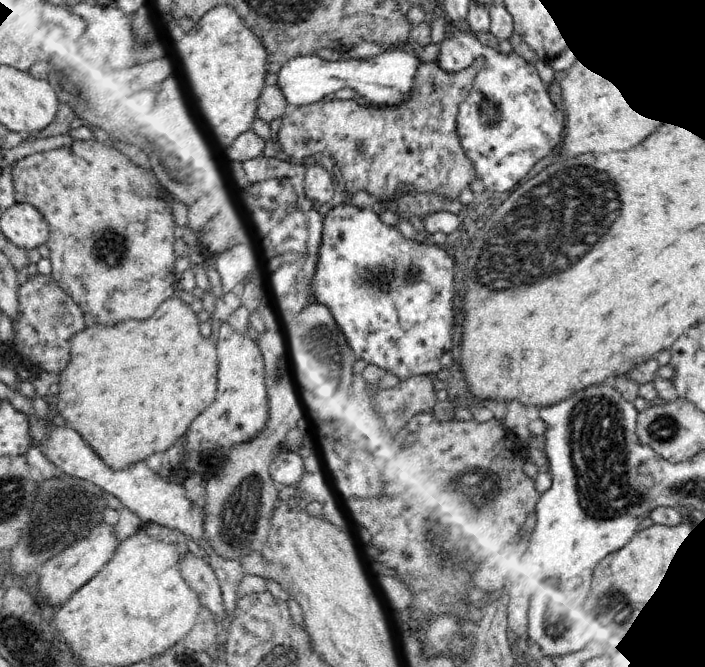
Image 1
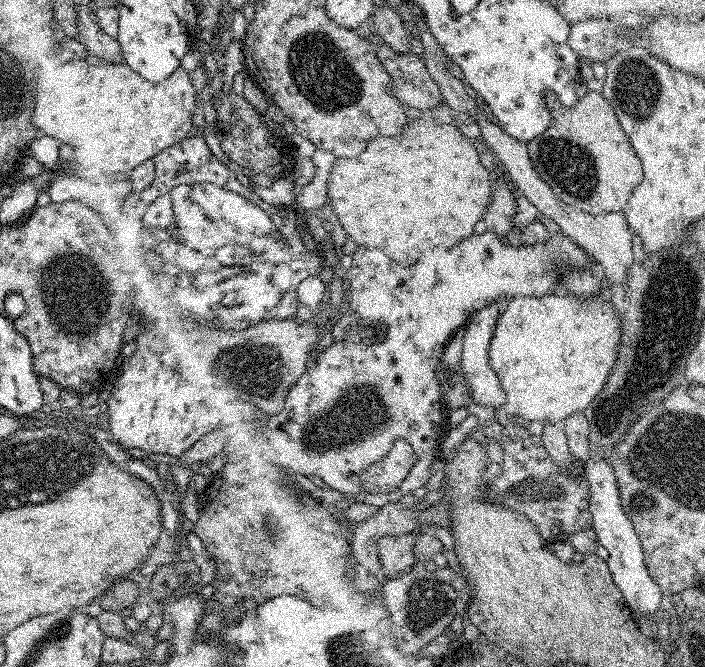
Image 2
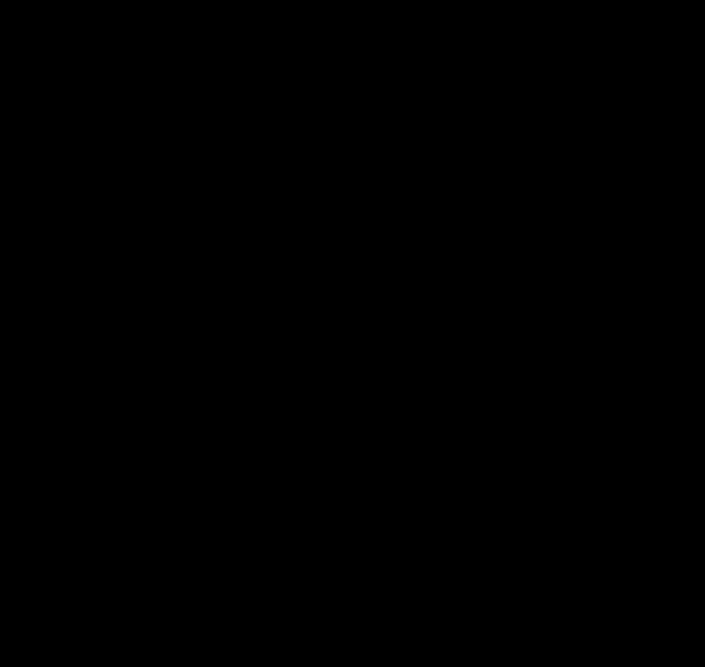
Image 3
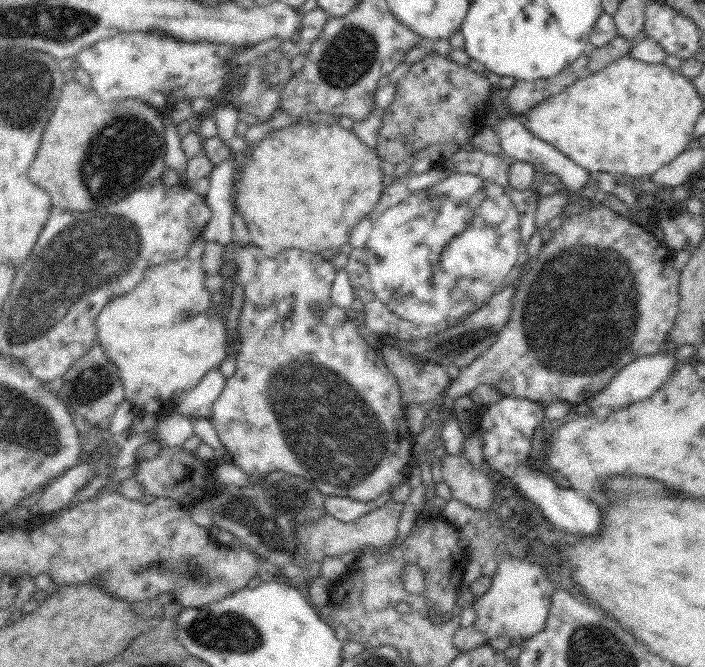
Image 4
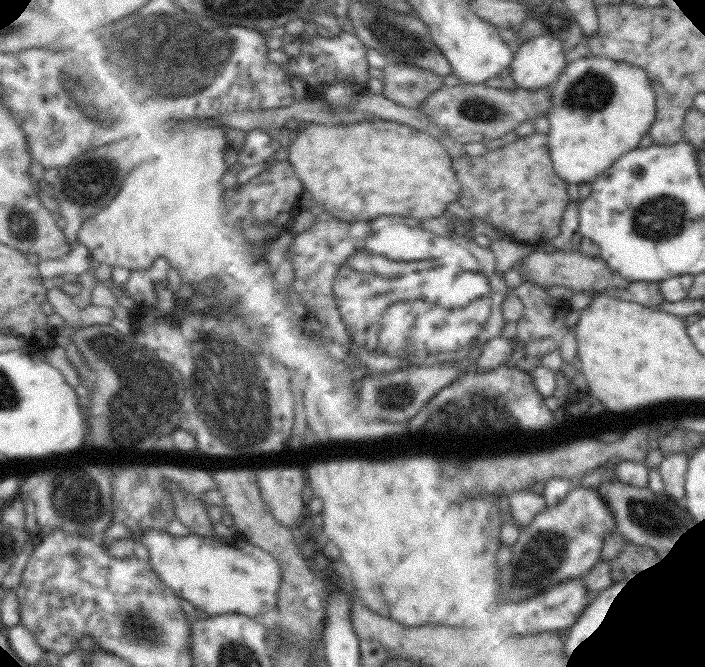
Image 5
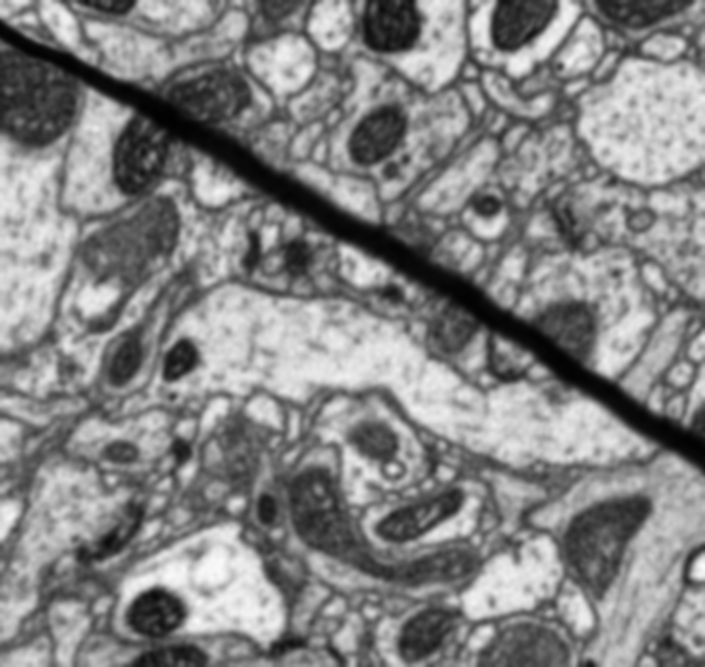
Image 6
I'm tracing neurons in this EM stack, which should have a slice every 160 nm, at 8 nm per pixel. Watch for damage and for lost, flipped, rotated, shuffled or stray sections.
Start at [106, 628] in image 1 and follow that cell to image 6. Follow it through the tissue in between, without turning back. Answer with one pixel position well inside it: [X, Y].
[239, 339]

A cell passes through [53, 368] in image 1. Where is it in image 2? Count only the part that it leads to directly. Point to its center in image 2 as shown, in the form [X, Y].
[412, 85]

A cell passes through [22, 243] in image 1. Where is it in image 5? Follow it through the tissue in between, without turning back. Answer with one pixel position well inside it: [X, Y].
[538, 63]

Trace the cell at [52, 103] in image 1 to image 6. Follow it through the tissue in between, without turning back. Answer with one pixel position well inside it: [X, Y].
[420, 16]

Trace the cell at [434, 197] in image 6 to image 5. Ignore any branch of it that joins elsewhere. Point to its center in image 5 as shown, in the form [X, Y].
[579, 272]

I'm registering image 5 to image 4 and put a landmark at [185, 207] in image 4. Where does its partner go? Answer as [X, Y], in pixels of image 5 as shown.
[270, 70]

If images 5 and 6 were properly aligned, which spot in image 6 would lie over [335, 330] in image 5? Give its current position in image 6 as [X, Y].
[420, 296]

